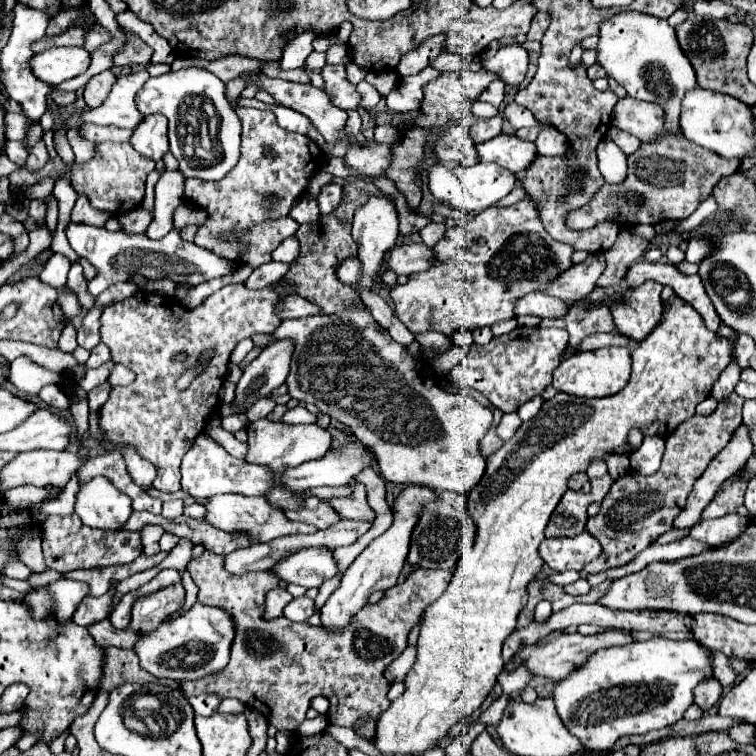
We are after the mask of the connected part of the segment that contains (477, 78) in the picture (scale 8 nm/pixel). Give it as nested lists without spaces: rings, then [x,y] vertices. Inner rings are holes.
[[[459,70],[459,72],[443,72],[437,80],[429,82],[425,86],[425,98],[421,104],[421,114],[415,118],[415,126],[419,128],[433,128],[433,126],[445,126],[451,122],[459,122],[463,118],[471,116],[471,104],[481,96],[481,92],[495,80],[491,72],[479,70],[479,72],[469,72],[469,70]]]

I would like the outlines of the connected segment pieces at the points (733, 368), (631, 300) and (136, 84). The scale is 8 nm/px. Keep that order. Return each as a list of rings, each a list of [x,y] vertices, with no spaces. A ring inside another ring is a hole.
[[[733,352],[731,356],[731,364],[727,366],[727,370],[723,372],[723,376],[719,378],[719,382],[715,384],[715,388],[711,388],[711,396],[713,398],[717,398],[717,400],[723,400],[723,398],[727,398],[731,392],[733,392],[733,388],[737,386],[737,382],[739,382],[739,368],[737,368],[737,362],[735,362]]]
[[[649,280],[635,290],[623,292],[625,304],[615,306],[611,310],[613,322],[617,324],[617,332],[633,342],[641,342],[647,336],[647,332],[651,332],[661,322],[661,290],[661,284]]]
[[[147,70],[119,76],[99,108],[83,108],[81,120],[101,126],[119,126],[133,130],[143,120],[143,114],[135,106],[135,92],[139,92],[147,78]]]

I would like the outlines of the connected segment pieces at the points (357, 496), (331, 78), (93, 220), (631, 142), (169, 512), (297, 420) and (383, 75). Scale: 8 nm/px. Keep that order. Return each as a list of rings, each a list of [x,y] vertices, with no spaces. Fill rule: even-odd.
[[[351,482],[349,488],[353,490],[351,496],[343,496],[343,498],[331,498],[329,504],[335,508],[335,512],[341,518],[351,518],[351,520],[375,520],[375,512],[367,506],[365,500],[365,486],[359,482]]]
[[[325,66],[321,72],[323,80],[325,80],[325,92],[329,94],[329,98],[333,100],[335,106],[339,106],[341,110],[357,110],[359,108],[359,100],[361,96],[357,94],[355,86],[347,82],[345,76],[345,66]]]
[[[79,196],[79,198],[77,198],[77,204],[75,204],[73,214],[71,214],[71,222],[89,224],[89,226],[105,226],[105,222],[107,222],[109,218],[111,218],[111,216],[109,216],[107,212],[95,210],[95,208],[89,204],[89,198],[87,198],[87,196]]]
[[[611,128],[609,136],[613,138],[613,142],[615,142],[627,156],[631,156],[631,154],[641,146],[641,142],[639,142],[635,136],[631,136],[631,134],[627,134],[627,132],[621,132],[619,128]]]
[[[183,500],[163,502],[163,512],[161,512],[161,516],[165,516],[165,518],[177,518],[181,512],[183,512]]]
[[[297,406],[293,410],[287,410],[281,418],[293,418],[293,424],[315,424],[317,416],[311,414],[305,406]]]
[[[385,70],[385,72],[369,72],[365,78],[371,86],[377,88],[377,92],[381,96],[387,96],[393,90],[393,84],[397,80],[397,74],[393,70]]]

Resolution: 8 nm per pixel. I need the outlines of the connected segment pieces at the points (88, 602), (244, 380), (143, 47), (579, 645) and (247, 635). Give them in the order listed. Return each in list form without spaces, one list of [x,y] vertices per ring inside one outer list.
[[[117,584],[111,586],[111,590],[101,598],[85,598],[85,602],[77,604],[77,614],[73,614],[73,622],[79,626],[89,626],[93,622],[99,622],[101,618],[109,616],[111,608],[111,594]]]
[[[273,340],[245,370],[235,390],[233,406],[239,406],[243,412],[271,390],[279,388],[291,366],[293,356],[293,340]]]
[[[131,32],[127,34],[127,44],[121,52],[115,54],[115,66],[127,66],[127,64],[143,64],[147,66],[151,62],[153,56],[153,48],[147,46],[141,38],[137,38]]]
[[[605,630],[603,634],[597,636],[583,636],[579,632],[575,634],[559,634],[553,640],[547,640],[545,644],[531,644],[521,648],[521,652],[517,652],[517,658],[513,658],[513,662],[505,664],[503,668],[507,672],[513,672],[519,664],[525,664],[531,672],[531,676],[541,676],[541,678],[551,678],[551,680],[563,680],[567,674],[571,674],[577,666],[581,666],[593,652],[601,650],[601,648],[609,648],[609,646],[621,646],[621,644],[629,644],[633,642],[627,630]]]
[[[205,552],[201,558],[191,560],[187,570],[199,588],[199,602],[207,606],[217,606],[233,617],[235,640],[231,644],[229,664],[223,670],[205,678],[179,681],[180,686],[183,686],[183,694],[188,697],[216,693],[221,698],[237,698],[243,704],[253,704],[255,710],[261,712],[267,718],[267,722],[275,726],[279,732],[293,732],[293,734],[297,732],[299,724],[305,720],[309,702],[315,696],[324,696],[329,699],[331,704],[329,722],[335,726],[353,726],[353,722],[358,720],[355,727],[361,727],[365,724],[365,719],[359,720],[359,718],[363,716],[371,716],[373,720],[377,720],[379,714],[389,706],[387,692],[390,683],[383,676],[385,668],[403,652],[403,648],[407,646],[407,634],[419,622],[425,606],[429,606],[433,600],[437,600],[445,592],[453,574],[449,570],[415,568],[403,584],[397,584],[391,590],[387,590],[381,602],[367,604],[365,608],[361,608],[357,616],[347,624],[347,628],[327,630],[323,626],[309,626],[307,622],[294,623],[287,620],[285,616],[271,620],[263,618],[265,594],[267,590],[277,586],[277,576],[271,570],[235,576],[231,572],[225,572],[223,556],[217,556],[213,552]]]

